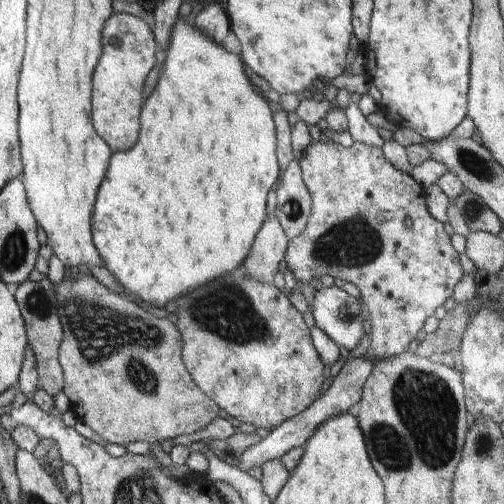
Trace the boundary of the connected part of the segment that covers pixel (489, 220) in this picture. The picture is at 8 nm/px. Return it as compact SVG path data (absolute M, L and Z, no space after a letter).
M465 190L452 201L459 208L463 219L471 231L486 231L493 235L500 234L501 220L488 208L477 194Z

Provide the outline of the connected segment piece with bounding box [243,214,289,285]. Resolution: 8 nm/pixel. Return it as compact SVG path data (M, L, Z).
M267 214L248 256L243 260L244 274L272 285L278 264L285 259L288 241L276 216Z

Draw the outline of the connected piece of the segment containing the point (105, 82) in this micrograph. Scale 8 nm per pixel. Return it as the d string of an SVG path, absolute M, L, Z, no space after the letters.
M114 13L102 33L103 53L93 72L91 119L94 130L112 152L128 150L138 140L142 92L146 76L155 65L156 39L148 24L135 15Z

